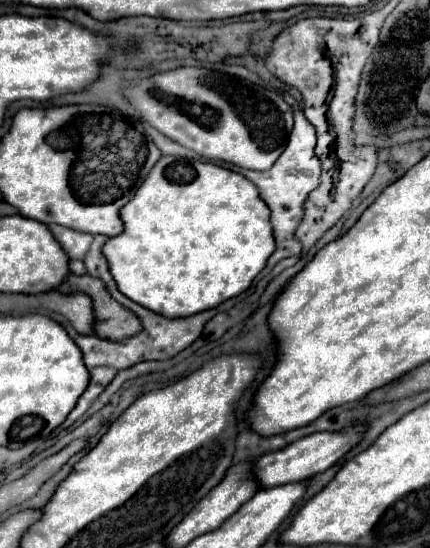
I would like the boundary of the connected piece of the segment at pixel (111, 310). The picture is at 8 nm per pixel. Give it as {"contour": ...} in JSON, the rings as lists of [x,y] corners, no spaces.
{"contour":[[[68,275],[68,279],[60,285],[62,293],[88,293],[94,301],[94,313],[96,313],[96,335],[110,339],[110,341],[122,341],[128,337],[134,337],[142,331],[140,319],[124,309],[118,301],[112,299],[112,295],[106,291],[106,285],[98,277],[90,275]]]}

